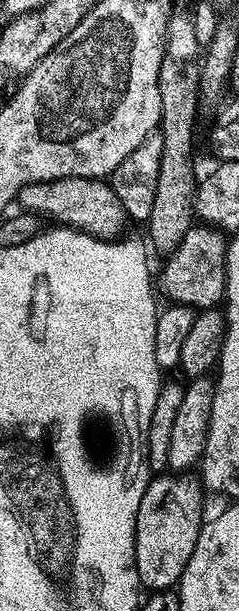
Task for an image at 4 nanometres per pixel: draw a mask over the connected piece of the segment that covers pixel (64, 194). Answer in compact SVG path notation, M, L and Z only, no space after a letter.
M64 177L52 181L29 183L18 190L17 206L23 212L38 216L39 220L51 219L51 224L67 229L77 229L100 239L114 239L123 234L122 226L128 223L124 209L109 182L84 177Z

